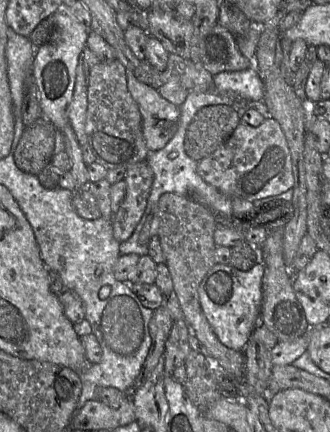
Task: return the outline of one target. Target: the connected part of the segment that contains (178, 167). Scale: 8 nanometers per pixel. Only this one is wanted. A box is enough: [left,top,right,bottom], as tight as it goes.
[120,66,294,380]

